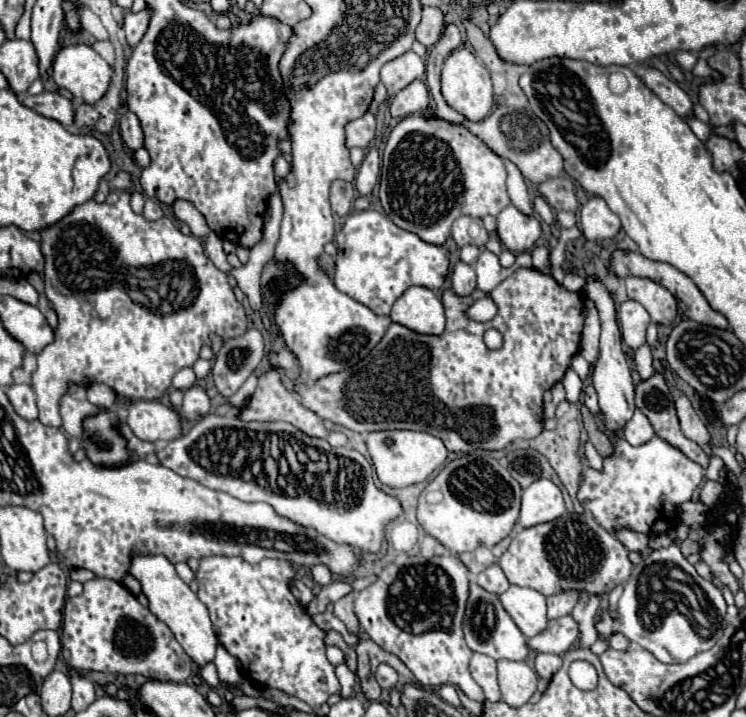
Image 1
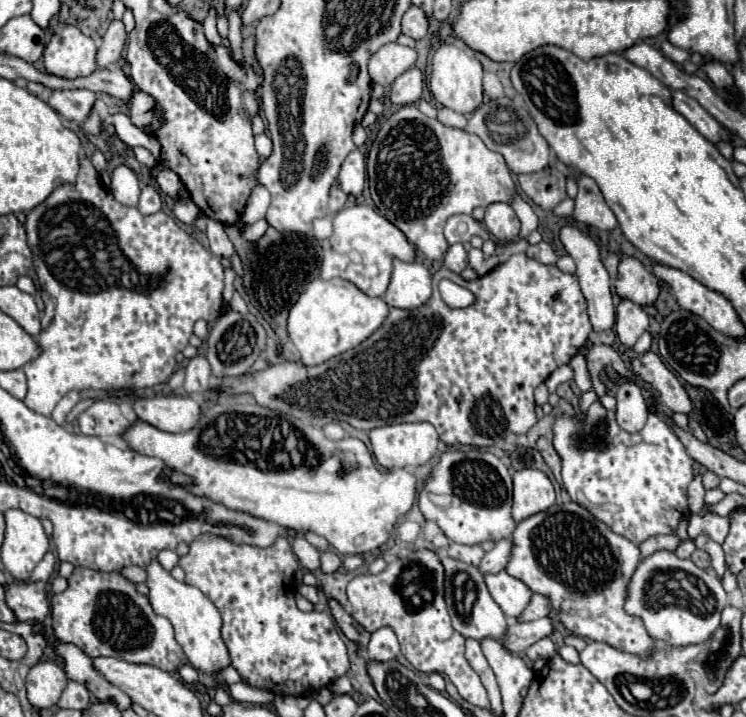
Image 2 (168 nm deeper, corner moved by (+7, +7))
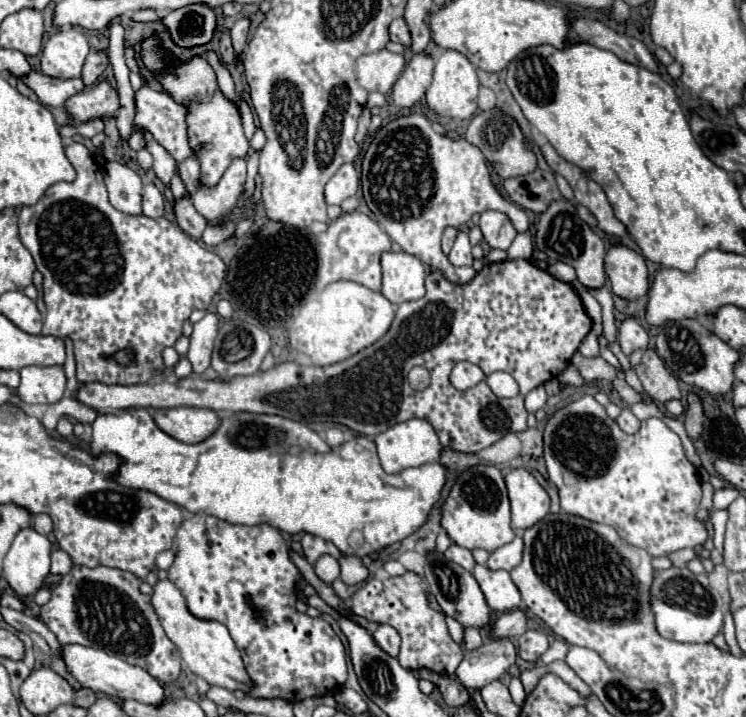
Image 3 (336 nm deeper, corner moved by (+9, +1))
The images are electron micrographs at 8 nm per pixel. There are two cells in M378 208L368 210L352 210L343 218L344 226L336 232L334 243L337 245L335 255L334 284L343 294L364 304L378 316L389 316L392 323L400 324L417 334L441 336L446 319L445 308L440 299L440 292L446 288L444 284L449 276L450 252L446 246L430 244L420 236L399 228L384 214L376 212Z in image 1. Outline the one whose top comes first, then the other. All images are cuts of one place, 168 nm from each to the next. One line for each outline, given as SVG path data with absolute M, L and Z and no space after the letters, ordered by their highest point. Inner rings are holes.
M372 207L368 210L352 210L347 217L343 218L344 226L340 226L336 232L334 243L337 245L337 255L335 255L334 284L343 294L364 304L378 316L389 316L392 305L408 288L422 286L435 292L442 292L446 288L444 284L449 276L448 267L450 263L450 252L446 246L430 244L425 242L420 236L399 228L384 214L376 212L378 208Z
M422 286L408 288L392 305L389 317L392 323L422 335L441 336L446 325L440 294Z

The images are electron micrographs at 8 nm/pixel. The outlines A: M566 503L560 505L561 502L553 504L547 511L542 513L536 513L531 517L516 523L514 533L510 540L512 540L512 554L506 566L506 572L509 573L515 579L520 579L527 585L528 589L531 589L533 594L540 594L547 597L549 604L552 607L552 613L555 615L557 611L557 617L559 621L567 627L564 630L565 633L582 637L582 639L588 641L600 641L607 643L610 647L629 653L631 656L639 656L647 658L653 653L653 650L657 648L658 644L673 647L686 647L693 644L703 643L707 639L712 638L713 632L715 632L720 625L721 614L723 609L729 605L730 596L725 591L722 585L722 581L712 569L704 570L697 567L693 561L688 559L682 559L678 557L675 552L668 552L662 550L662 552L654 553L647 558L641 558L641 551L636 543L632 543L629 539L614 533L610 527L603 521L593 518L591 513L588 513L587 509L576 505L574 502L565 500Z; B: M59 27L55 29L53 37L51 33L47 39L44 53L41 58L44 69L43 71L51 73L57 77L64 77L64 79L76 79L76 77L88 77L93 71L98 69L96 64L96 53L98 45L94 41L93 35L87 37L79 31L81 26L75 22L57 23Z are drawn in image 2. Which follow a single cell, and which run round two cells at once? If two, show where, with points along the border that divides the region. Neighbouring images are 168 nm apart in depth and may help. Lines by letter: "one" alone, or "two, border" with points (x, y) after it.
A: two, border (642, 558), (627, 585), (623, 607), (643, 621), (646, 631), (657, 644)
B: one

